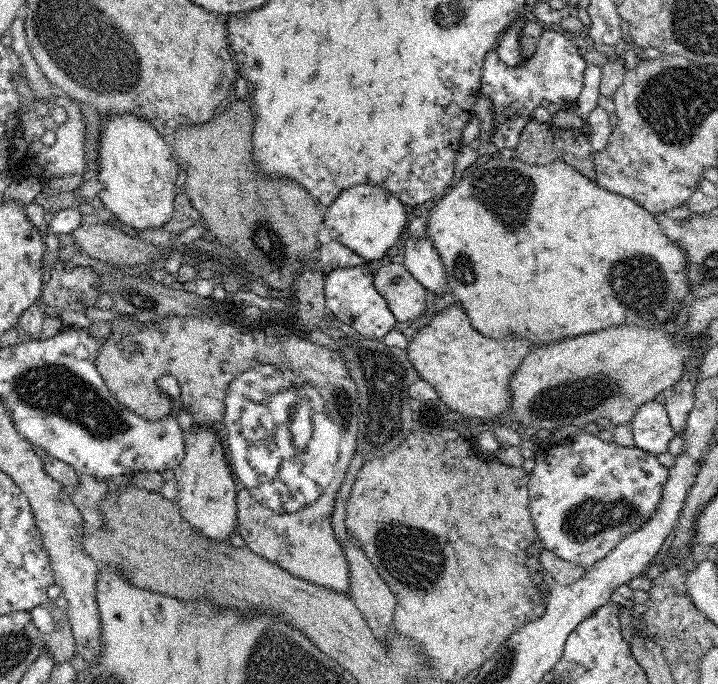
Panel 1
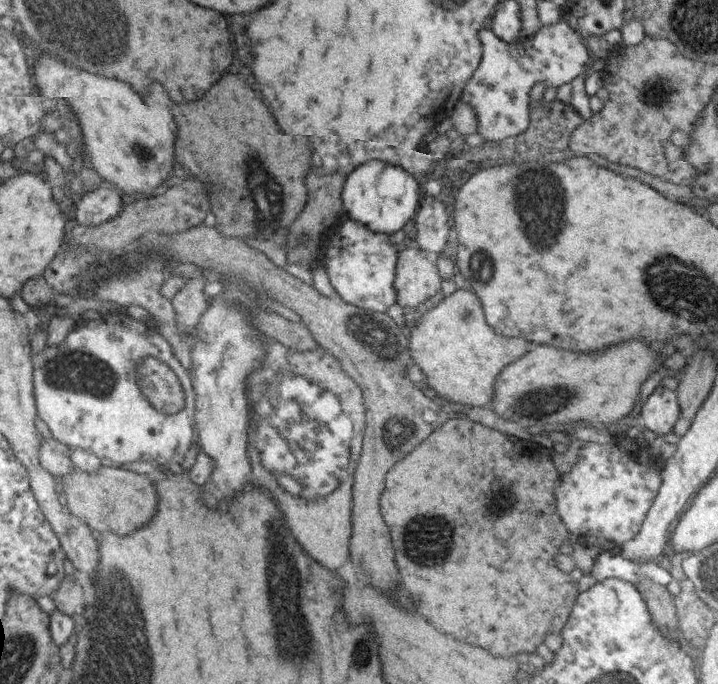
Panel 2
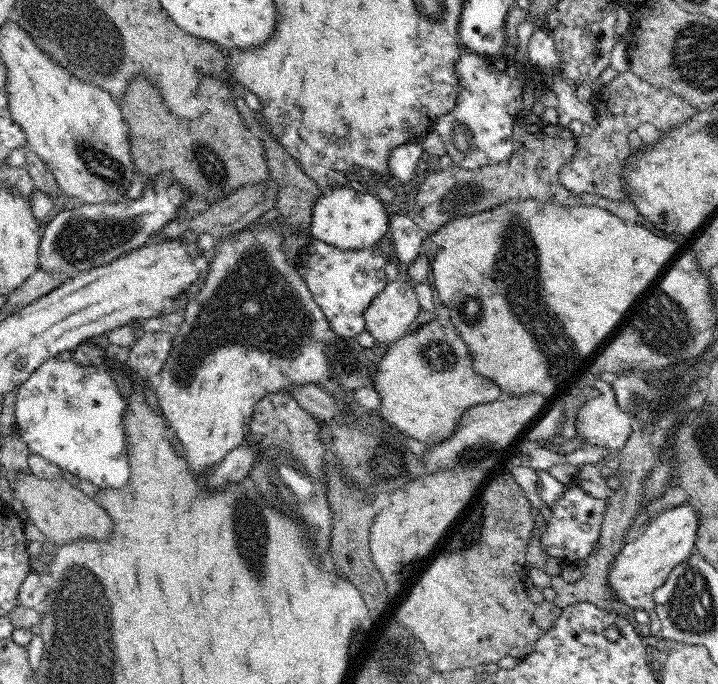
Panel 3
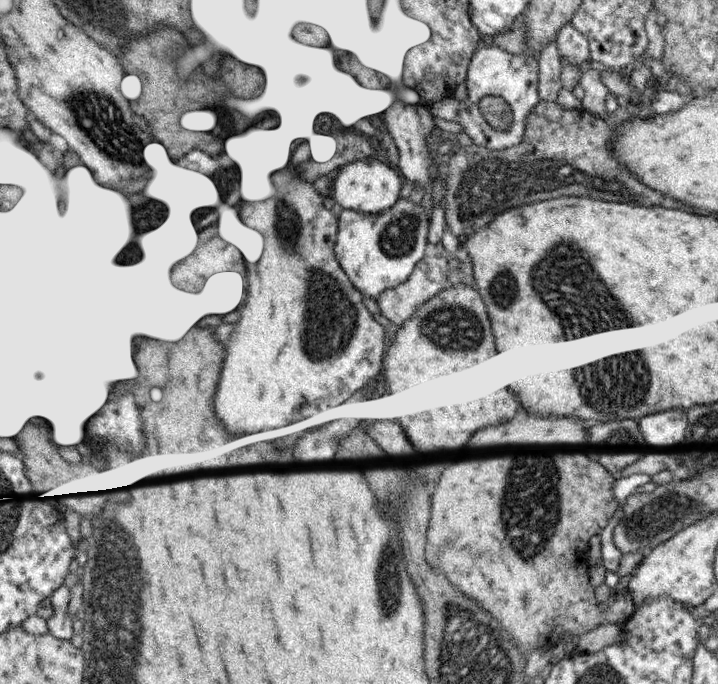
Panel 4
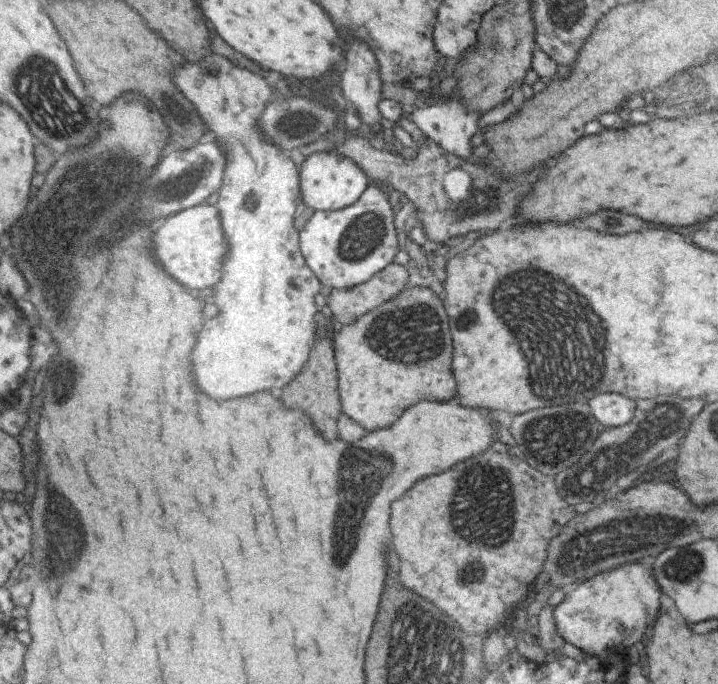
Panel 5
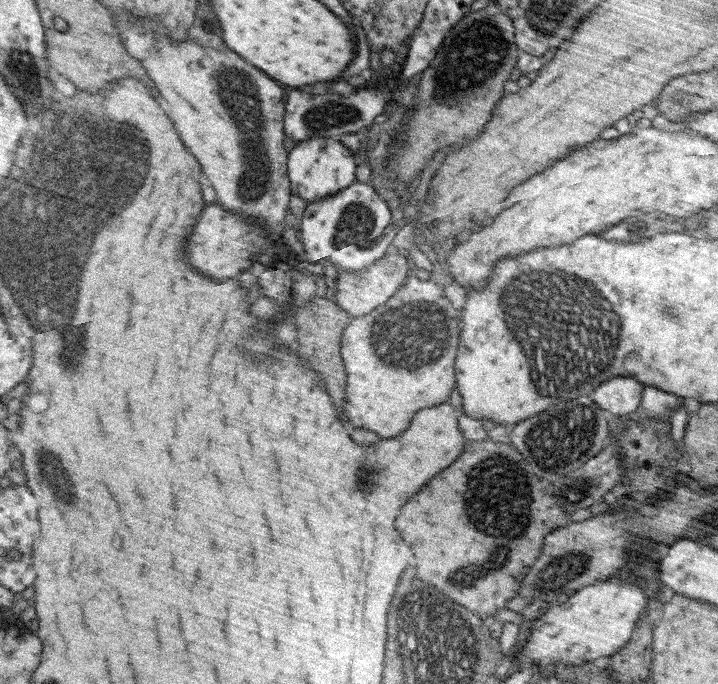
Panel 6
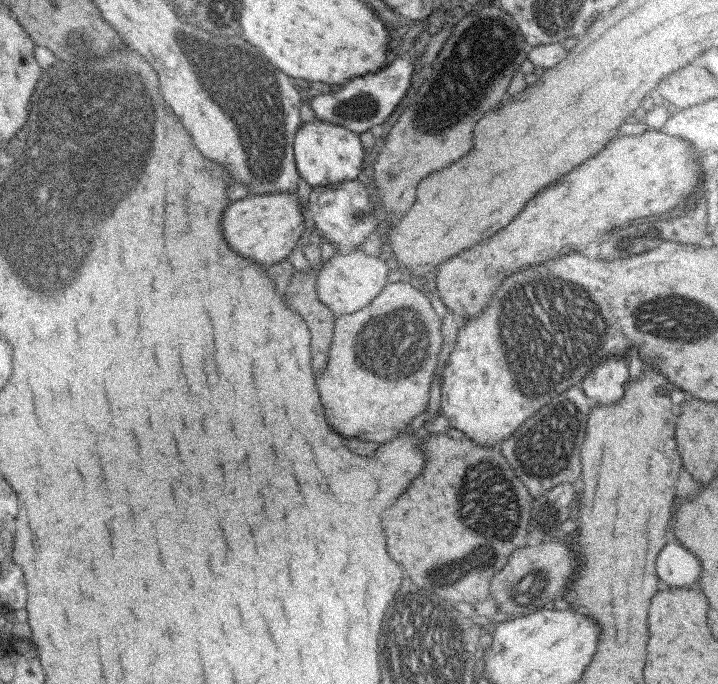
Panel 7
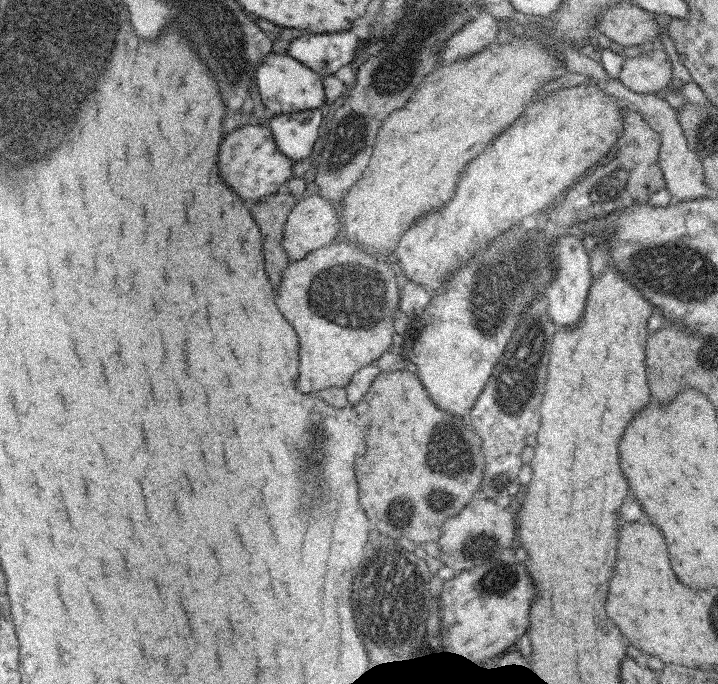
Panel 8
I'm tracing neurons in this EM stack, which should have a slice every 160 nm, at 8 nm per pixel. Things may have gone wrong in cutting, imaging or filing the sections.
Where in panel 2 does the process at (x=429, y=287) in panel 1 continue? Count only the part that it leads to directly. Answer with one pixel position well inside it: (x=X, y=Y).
(x=432, y=234)

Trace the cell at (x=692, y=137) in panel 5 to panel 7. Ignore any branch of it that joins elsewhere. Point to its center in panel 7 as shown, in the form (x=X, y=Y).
(x=645, y=175)

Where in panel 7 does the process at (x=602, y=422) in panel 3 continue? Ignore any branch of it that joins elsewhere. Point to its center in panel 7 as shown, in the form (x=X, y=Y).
(x=606, y=384)

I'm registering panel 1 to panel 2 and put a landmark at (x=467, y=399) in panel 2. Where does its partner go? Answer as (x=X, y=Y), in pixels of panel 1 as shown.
(x=453, y=409)

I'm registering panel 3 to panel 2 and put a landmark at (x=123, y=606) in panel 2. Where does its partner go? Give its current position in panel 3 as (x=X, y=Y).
(x=97, y=640)

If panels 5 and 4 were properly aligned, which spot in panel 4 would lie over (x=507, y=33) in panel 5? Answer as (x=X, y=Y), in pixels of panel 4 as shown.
(x=535, y=14)

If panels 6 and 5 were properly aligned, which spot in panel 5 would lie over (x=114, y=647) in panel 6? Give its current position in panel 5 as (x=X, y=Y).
(x=105, y=649)

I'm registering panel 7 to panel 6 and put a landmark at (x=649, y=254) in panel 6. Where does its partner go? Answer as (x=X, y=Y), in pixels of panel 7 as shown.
(x=640, y=256)

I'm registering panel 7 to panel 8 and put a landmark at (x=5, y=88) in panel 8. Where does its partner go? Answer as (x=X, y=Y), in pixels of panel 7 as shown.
(x=37, y=144)

